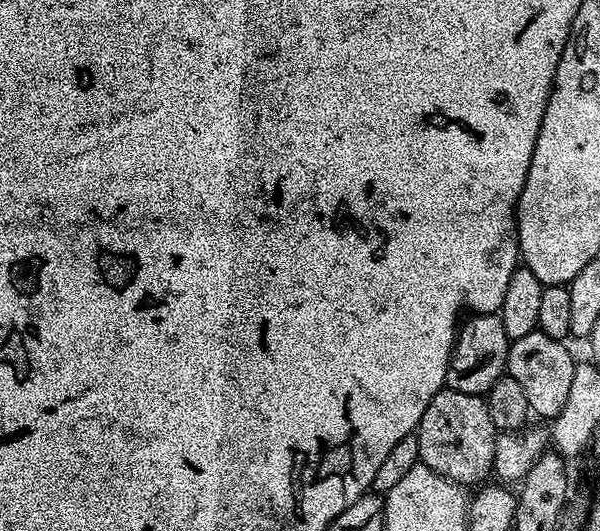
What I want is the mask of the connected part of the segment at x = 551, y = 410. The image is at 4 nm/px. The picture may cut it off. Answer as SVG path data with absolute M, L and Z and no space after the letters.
M534 331L523 335L509 346L508 376L515 379L523 387L527 395L530 414L546 419L557 417L567 403L567 395L571 395L571 379L575 368L575 360L569 354L564 340L556 341L551 335Z

